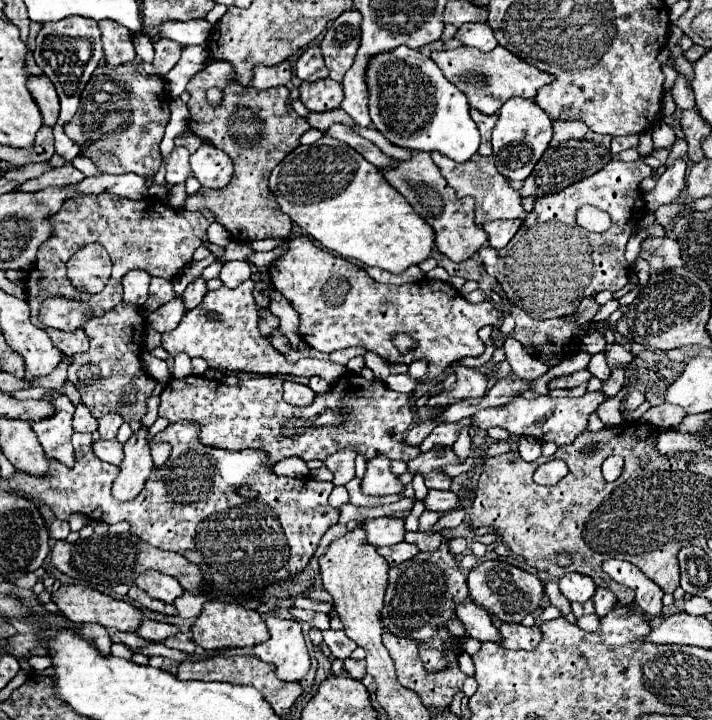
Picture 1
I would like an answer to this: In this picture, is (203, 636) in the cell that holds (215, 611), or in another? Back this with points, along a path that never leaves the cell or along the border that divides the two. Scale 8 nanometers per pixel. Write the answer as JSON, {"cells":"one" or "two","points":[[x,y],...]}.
{"cells":"one","points":[[208,625]]}

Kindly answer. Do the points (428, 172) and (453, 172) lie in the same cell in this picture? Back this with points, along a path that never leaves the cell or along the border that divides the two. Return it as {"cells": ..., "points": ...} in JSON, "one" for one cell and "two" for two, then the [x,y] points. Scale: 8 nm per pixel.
{"cells":"two","points":[[431,153],[432,160],[440,169],[446,182],[456,191],[456,194],[460,198],[471,197],[471,199],[475,200],[475,223],[482,227]]}

